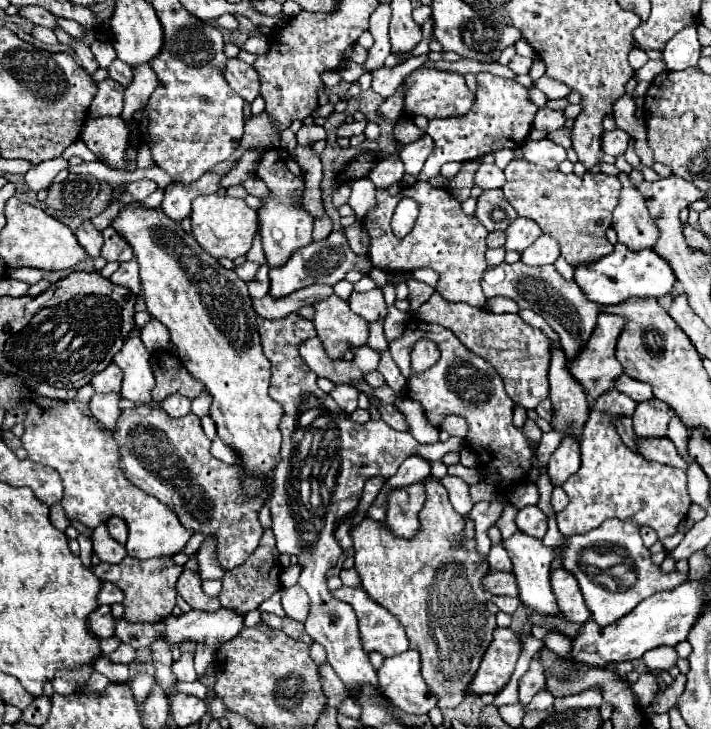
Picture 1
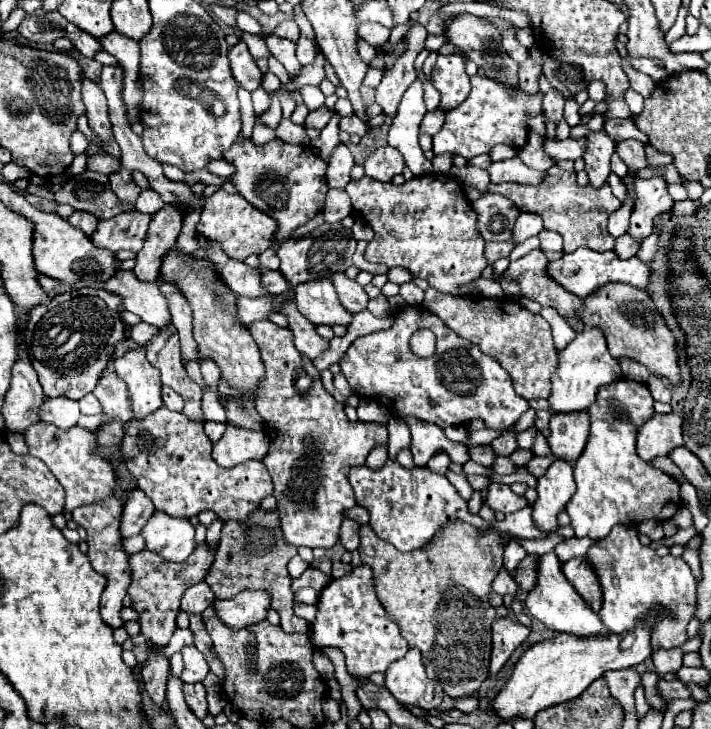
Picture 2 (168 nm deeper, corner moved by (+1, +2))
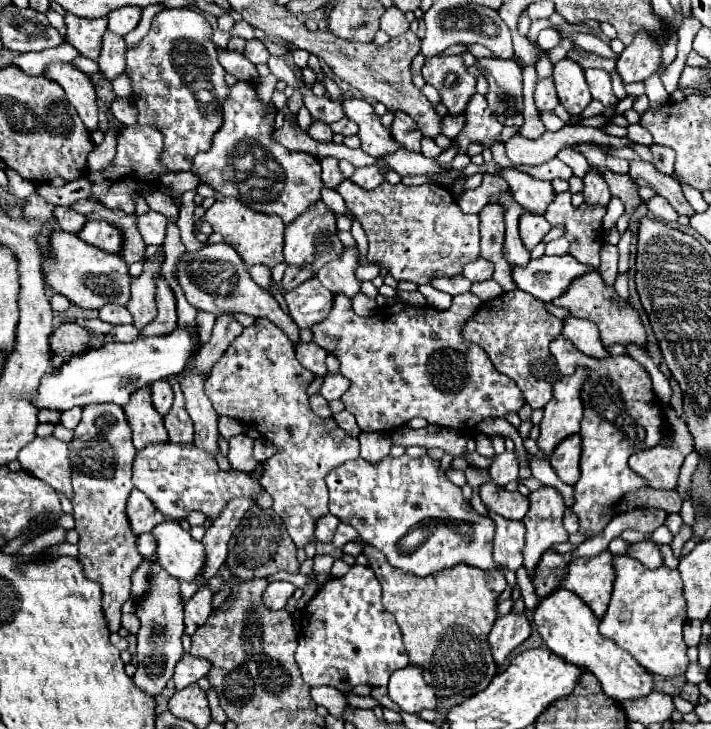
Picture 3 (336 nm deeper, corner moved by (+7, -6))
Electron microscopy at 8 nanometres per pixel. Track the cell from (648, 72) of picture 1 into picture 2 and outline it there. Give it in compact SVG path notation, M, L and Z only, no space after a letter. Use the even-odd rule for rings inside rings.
M681 5L678 17L672 28L666 33L665 42L669 46L672 42L680 39L685 35L685 17L688 15L688 9Z

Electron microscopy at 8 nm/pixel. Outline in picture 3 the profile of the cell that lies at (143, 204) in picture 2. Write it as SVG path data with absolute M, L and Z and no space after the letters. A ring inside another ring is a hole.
M150 211L138 217L138 231L146 245L162 245L166 227L168 227L168 219L156 211Z

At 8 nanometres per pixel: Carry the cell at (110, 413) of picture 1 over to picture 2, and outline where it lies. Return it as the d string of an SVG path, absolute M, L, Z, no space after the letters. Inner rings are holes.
M88 393L80 399L80 411L84 415L96 415L96 413L102 413L102 405L98 403L98 399L92 393Z

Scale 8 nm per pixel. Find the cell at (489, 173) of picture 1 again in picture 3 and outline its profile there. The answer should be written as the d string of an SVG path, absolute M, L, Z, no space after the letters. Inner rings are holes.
M504 169L500 175L510 185L514 199L520 201L520 207L526 213L544 215L544 211L548 209L548 203L552 203L552 199L556 197L550 181L534 179L516 169Z

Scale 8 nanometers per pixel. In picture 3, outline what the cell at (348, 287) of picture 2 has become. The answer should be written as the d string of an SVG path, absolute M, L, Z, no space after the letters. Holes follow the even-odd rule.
M344 247L340 259L326 263L316 273L316 277L332 293L344 293L346 297L354 297L360 291L360 285L362 285L354 275L356 267L358 267L358 249L356 247L352 247L352 249Z

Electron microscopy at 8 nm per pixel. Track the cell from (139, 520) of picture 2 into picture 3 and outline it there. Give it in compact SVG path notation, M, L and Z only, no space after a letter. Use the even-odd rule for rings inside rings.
M132 491L130 499L128 499L128 519L132 523L132 529L134 529L134 535L142 535L142 533L148 533L152 531L152 527L164 523L164 521L170 521L168 515L160 515L160 511L156 511L154 503L142 493L142 491Z

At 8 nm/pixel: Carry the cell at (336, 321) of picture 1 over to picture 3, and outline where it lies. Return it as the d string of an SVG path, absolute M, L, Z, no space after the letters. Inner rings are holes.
M316 277L304 281L292 291L286 291L284 299L298 327L312 327L314 323L326 319L334 303L334 295Z

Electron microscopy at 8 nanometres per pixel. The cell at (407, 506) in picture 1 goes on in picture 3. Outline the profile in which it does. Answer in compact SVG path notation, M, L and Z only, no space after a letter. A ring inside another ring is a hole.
M406 453L402 457L386 455L376 463L358 457L332 469L326 475L326 483L330 489L330 513L352 525L364 543L380 549L388 563L402 573L428 577L464 563L478 569L500 569L510 585L516 583L516 573L502 569L492 557L494 521L472 509L462 497L462 489L440 469L440 461L428 453L416 459ZM430 523L434 523L434 527L418 549L402 547L402 539L412 529Z

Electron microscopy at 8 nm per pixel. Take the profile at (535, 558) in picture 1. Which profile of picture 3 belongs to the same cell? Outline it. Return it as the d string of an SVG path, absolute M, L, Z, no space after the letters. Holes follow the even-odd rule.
M566 589L554 591L546 599L542 599L542 603L532 613L532 617L548 649L558 657L562 657L564 661L576 667L584 667L584 671L596 675L602 691L608 697L616 699L618 703L626 703L652 693L652 675L640 663L636 663L636 659L632 659L628 651L624 651L622 647L616 647L616 643L600 635L598 631L600 619L592 615L590 607L584 605L578 599L578 595L574 595L572 591L566 591Z

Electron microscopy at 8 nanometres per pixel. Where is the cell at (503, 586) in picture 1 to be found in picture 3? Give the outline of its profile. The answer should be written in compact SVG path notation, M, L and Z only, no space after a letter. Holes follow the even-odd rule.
M546 551L540 559L540 565L536 567L534 573L534 587L538 597L544 599L544 595L550 595L552 591L556 591L556 587L560 587L564 575L568 571L568 559L556 551Z

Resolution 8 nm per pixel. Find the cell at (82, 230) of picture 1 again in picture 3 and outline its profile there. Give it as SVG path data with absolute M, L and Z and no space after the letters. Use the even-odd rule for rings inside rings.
M56 207L56 209L54 209L54 215L56 215L56 219L58 219L60 229L64 229L64 231L68 231L68 233L80 231L80 229L84 227L84 223L86 223L84 215L72 211L70 207Z

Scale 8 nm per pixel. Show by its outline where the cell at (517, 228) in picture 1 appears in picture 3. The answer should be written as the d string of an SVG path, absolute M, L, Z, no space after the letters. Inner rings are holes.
M526 213L520 217L520 237L522 237L522 243L526 245L528 251L532 251L550 229L552 227L544 217L526 215Z

